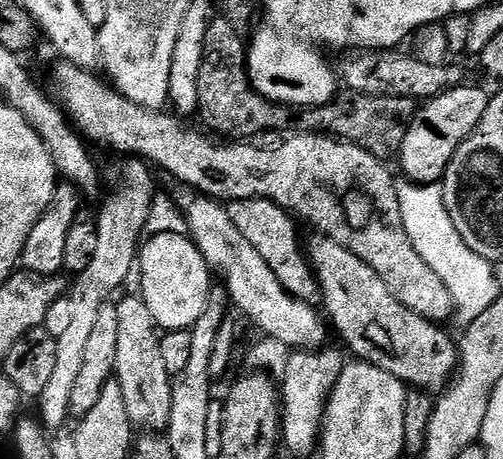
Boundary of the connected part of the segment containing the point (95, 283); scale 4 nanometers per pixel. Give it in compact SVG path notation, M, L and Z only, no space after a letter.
M139 158L128 159L123 168L123 184L119 184L107 196L103 209L97 212L97 250L86 270L81 270L69 288L69 298L73 302L73 319L65 334L55 337L57 342L57 362L50 381L45 385L45 394L37 397L39 404L38 419L44 429L59 428L69 420L71 411L71 395L73 385L85 366L85 346L89 343L97 314L108 307L111 295L126 282L132 279L133 269L141 251L141 241L144 239L149 222L151 203L156 198L155 176L150 163Z

